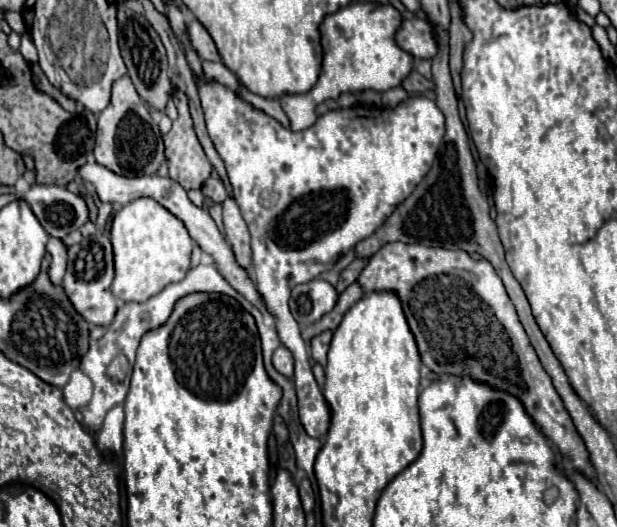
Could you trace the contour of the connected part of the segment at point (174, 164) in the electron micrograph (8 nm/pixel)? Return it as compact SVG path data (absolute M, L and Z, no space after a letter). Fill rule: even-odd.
M174 92L172 100L178 108L178 118L174 120L170 132L164 136L168 170L170 178L176 180L184 190L192 190L196 188L196 180L206 180L210 176L212 164L196 138L186 94Z

